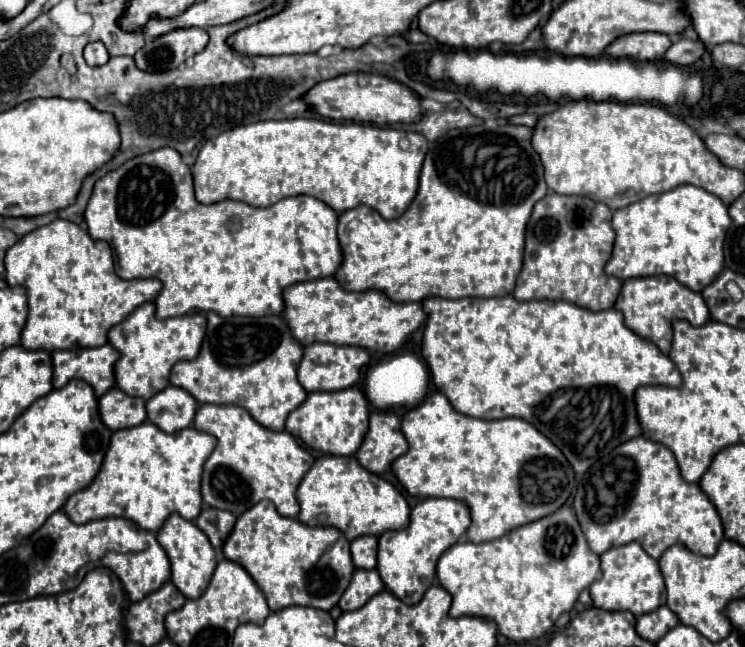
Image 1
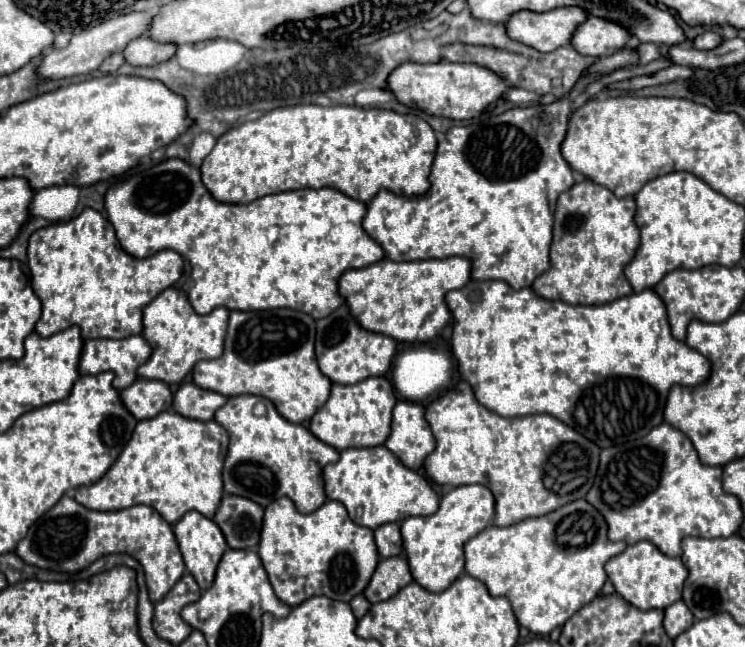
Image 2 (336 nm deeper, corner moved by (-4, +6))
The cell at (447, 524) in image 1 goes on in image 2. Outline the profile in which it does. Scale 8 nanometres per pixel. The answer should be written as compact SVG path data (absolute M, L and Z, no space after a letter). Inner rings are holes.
M482 484L458 486L440 500L440 508L432 516L412 516L400 526L404 554L410 574L428 592L446 590L464 572L464 542L482 532L494 518L494 496Z

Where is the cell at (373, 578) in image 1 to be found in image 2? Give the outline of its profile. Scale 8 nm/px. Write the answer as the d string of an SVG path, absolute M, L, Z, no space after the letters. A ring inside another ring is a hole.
M402 554L392 558L382 558L370 578L370 584L364 588L362 596L372 604L382 602L394 596L400 588L404 588L410 582L412 582L412 574Z

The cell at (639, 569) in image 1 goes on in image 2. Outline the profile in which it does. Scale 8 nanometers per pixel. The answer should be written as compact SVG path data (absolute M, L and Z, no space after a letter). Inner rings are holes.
M642 540L632 546L628 546L622 554L610 558L604 566L608 580L614 584L616 592L630 602L632 606L640 610L652 610L652 608L668 608L670 604L678 602L682 598L682 586L688 576L686 566L680 558L670 558L662 554L652 542Z

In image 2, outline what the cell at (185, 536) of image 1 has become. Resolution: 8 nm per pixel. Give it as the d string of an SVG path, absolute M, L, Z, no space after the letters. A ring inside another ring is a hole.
M186 512L174 526L174 536L178 540L186 570L192 574L192 578L198 582L200 590L210 588L210 584L214 582L214 574L216 574L216 566L224 554L224 550L228 548L220 528L206 516L202 516L200 512Z

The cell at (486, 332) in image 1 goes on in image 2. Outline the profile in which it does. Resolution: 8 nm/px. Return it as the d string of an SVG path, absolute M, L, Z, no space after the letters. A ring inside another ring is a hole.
M470 280L464 288L448 292L446 304L452 314L452 354L458 364L458 374L472 386L474 396L482 406L486 406L492 412L498 412L500 416L524 416L524 414L542 414L542 412L550 414L550 416L562 420L566 426L574 428L578 434L586 436L590 442L598 444L598 448L608 448L614 444L624 444L624 442L646 436L646 432L650 432L650 428L656 428L658 424L664 422L662 410L666 406L668 390L674 384L696 386L696 384L702 384L710 374L710 362L706 356L688 348L684 342L672 338L670 326L668 326L668 316L666 316L666 306L654 290L630 294L626 298L620 298L620 300L614 300L608 304L600 304L600 306L574 306L574 304L566 304L562 300L552 302L552 300L540 298L530 288L512 290L506 282L500 282L500 280L484 280L484 282Z

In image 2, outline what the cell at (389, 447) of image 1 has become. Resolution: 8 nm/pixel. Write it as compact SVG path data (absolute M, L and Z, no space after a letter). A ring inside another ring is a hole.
M398 400L392 414L392 432L384 444L402 460L402 464L420 470L424 458L436 446L430 426L424 420L424 406Z

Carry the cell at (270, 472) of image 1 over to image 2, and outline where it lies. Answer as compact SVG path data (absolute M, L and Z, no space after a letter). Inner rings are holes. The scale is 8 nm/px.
M232 396L216 410L214 420L222 424L230 436L222 470L226 494L248 498L260 506L268 506L270 502L288 496L302 514L314 512L326 502L322 468L338 460L340 452L336 448L318 440L302 424L292 424L282 418L274 404L262 396Z

